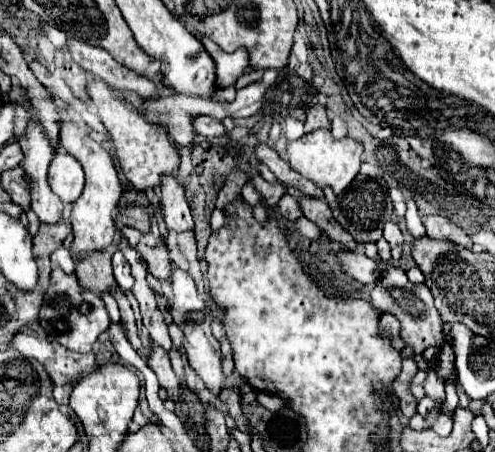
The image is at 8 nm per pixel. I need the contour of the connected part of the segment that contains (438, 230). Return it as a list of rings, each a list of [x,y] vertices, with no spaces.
[[[429,215],[429,217],[425,217],[423,225],[425,225],[427,235],[431,239],[447,239],[447,241],[453,241],[453,243],[463,245],[467,249],[473,245],[471,237],[461,227],[457,227],[455,223],[451,223],[449,219],[445,219],[441,215]]]

